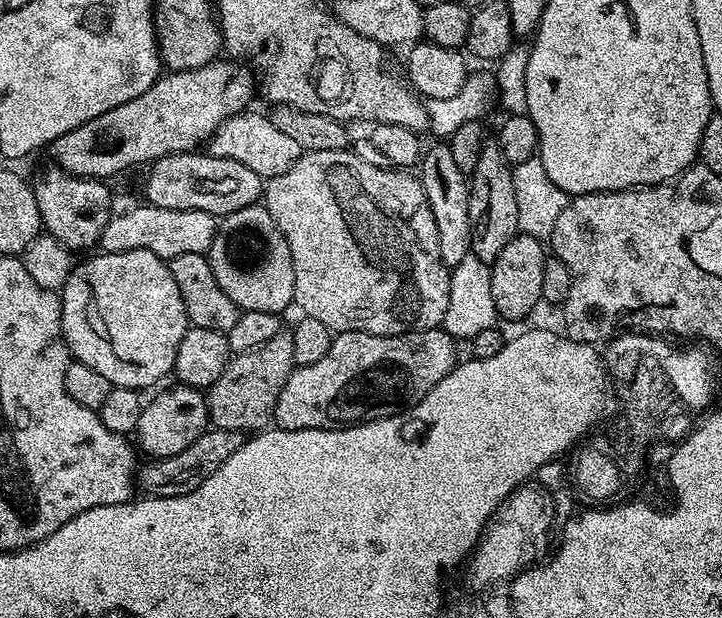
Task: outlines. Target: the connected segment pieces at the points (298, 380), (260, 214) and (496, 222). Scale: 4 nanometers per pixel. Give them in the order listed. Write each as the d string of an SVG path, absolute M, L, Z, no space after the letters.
M443 327L397 336L341 332L333 335L330 350L326 350L326 354L318 358L318 362L302 364L293 369L282 392L278 394L275 427L286 430L335 428L396 416L426 398L426 394L430 394L430 390L434 390L434 386L438 386L438 382L442 382L442 378L446 378L446 374L450 374L457 363L456 340Z
M259 203L246 206L242 210L234 210L234 214L223 217L217 223L214 242L207 250L210 270L214 270L214 278L218 278L218 286L226 293L226 298L236 304L237 309L249 312L250 310L266 310L284 314L284 311L294 304L294 262L290 258L290 246L278 230L274 218L270 218L268 211Z
M485 143L482 155L478 157L478 166L470 174L468 182L468 205L470 206L470 226L472 227L471 255L486 265L491 265L493 260L502 254L502 249L510 243L522 228L522 206L514 194L514 178L512 177L513 165L509 164L506 154L502 154L499 143Z

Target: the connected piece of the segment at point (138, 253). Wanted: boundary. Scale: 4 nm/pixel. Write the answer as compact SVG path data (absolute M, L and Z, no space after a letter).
M150 250L101 251L99 255L89 255L84 258L89 260L81 264L79 261L59 293L64 343L75 359L98 370L114 388L145 390L172 372L178 342L182 342L182 334L190 327L182 294L178 294L178 282L170 274L168 261L150 254Z

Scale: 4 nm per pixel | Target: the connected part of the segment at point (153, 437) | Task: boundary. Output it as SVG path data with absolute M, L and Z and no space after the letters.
M177 383L176 388L160 392L152 401L144 404L134 433L135 443L145 457L161 460L174 454L182 454L190 442L194 442L209 427L208 401L199 388L187 388Z

